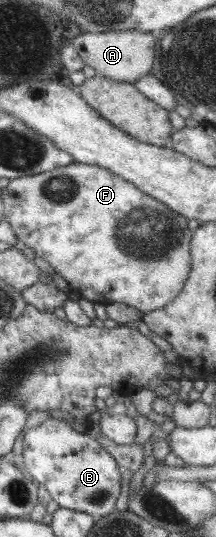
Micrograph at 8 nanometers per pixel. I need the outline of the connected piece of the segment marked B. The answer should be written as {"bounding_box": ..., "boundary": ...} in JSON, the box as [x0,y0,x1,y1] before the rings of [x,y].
{"bounding_box":[19,417,121,518],"boundary":[[[49,417],[36,427],[23,432],[19,447],[27,472],[43,485],[59,506],[88,512],[100,518],[115,510],[115,500],[121,490],[119,470],[115,460],[99,446],[97,439],[77,432],[71,423]]]}

